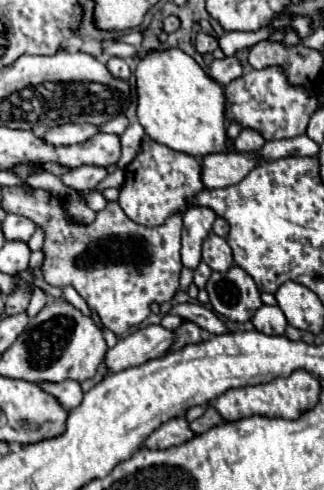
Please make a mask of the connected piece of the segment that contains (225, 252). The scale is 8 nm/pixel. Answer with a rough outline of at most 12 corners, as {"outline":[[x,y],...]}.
{"outline":[[210,233],[202,243],[202,259],[214,271],[232,267],[226,239]]}

